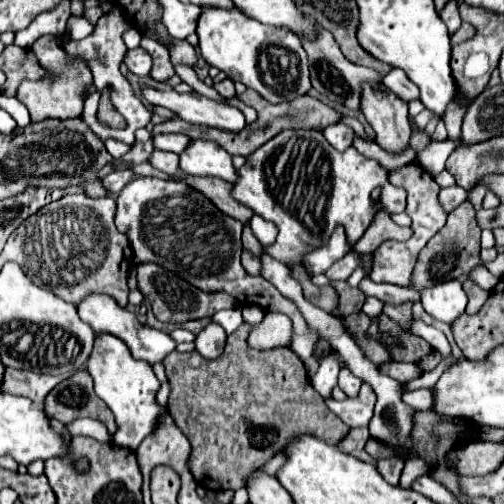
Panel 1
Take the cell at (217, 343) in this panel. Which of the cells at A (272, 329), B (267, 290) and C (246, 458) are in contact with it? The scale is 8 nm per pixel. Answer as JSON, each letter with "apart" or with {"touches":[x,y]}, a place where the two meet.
{"A":"apart","B":"apart","C":{"touches":[217,356]}}

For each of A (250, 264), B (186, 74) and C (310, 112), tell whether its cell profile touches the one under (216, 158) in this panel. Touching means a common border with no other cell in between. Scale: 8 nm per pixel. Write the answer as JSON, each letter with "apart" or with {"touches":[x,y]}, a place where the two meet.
{"A":"apart","B":"apart","C":{"touches":[214,142]}}

